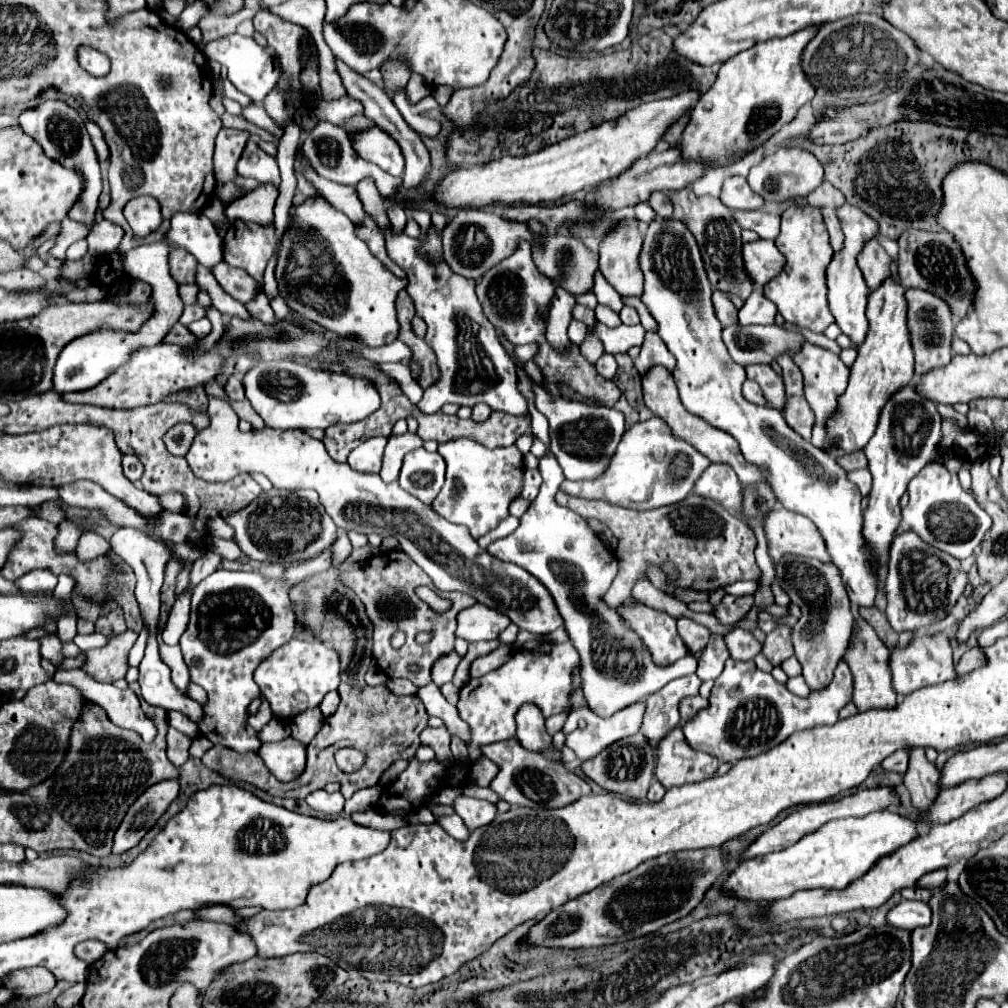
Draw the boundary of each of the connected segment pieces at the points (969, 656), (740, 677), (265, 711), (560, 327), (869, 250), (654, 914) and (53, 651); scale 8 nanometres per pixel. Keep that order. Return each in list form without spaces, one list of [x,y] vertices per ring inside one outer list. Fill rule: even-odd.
[[[975,646],[975,648],[971,648],[969,652],[965,652],[965,654],[961,656],[961,660],[959,660],[959,664],[957,664],[957,672],[959,672],[959,675],[969,674],[971,670],[981,668],[981,666],[985,666],[985,664],[987,664],[987,656],[983,654],[981,646]]]
[[[729,658],[709,698],[709,708],[701,710],[693,722],[683,726],[687,742],[701,752],[717,756],[721,762],[737,762],[741,758],[761,754],[797,730],[835,724],[839,710],[853,698],[853,678],[845,658],[839,660],[831,684],[807,698],[791,694],[785,684],[779,684],[771,674],[761,672],[753,660],[737,662]]]
[[[263,698],[263,700],[261,700],[261,708],[259,708],[259,712],[257,712],[255,716],[249,716],[249,726],[255,728],[255,730],[259,732],[271,718],[273,718],[271,706],[269,706],[269,702]]]
[[[557,288],[553,302],[551,302],[551,310],[549,310],[549,320],[547,320],[547,340],[551,340],[553,344],[557,342],[569,342],[567,338],[567,329],[572,320],[573,308],[575,308],[575,296]]]
[[[873,238],[873,242],[869,242],[869,246],[865,246],[865,250],[861,250],[861,254],[857,256],[857,264],[871,290],[879,288],[881,282],[891,278],[891,274],[893,274],[893,260],[885,252],[885,248],[879,246],[877,238]]]
[[[685,850],[681,854],[665,854],[549,912],[523,936],[521,944],[537,948],[597,948],[641,938],[687,916],[721,872],[721,850]]]
[[[45,634],[39,638],[39,644],[41,644],[41,654],[43,658],[49,658],[55,666],[63,660],[63,654],[61,654],[61,640],[57,636],[51,636],[51,634]]]

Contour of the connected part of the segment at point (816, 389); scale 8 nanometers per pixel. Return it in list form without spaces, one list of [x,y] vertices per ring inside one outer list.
[[[805,344],[803,350],[793,358],[795,364],[801,368],[803,372],[803,378],[805,378],[805,398],[809,402],[809,406],[813,408],[817,420],[815,420],[815,426],[813,426],[813,438],[811,442],[817,446],[817,448],[823,448],[823,436],[825,436],[825,418],[835,410],[837,406],[837,396],[843,394],[845,386],[847,386],[847,378],[849,378],[849,368],[839,360],[837,354],[825,350],[825,348],[819,348],[819,346],[813,346],[813,344]]]

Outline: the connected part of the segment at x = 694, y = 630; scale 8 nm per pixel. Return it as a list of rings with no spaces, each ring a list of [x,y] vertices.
[[[679,618],[677,630],[679,630],[679,636],[683,638],[683,642],[689,646],[689,650],[703,650],[711,638],[711,632],[705,626],[701,626],[689,618]]]

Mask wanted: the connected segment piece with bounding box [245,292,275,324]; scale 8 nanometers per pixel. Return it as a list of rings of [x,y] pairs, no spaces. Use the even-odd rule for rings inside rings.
[[[263,292],[253,302],[249,302],[245,308],[251,312],[253,318],[257,318],[257,320],[261,320],[265,324],[275,324],[275,314],[273,314],[273,310],[269,306],[269,300],[267,300],[267,296]]]

